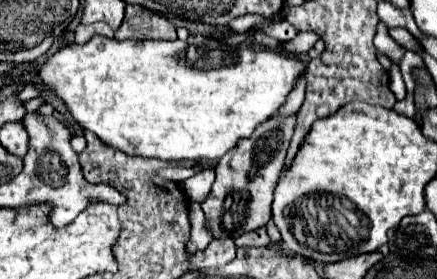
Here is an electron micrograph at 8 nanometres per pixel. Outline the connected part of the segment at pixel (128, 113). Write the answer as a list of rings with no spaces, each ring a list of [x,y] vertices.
[[[93,36],[89,42],[85,44],[69,44],[59,48],[43,66],[39,66],[37,78],[41,82],[41,86],[55,96],[59,102],[63,102],[63,106],[69,110],[69,114],[73,116],[73,122],[79,124],[83,130],[89,130],[93,134],[97,134],[101,138],[101,142],[105,142],[105,146],[113,146],[115,150],[121,150],[129,156],[141,156],[141,158],[157,158],[157,160],[205,160],[205,162],[215,162],[221,158],[221,154],[225,154],[229,148],[233,148],[241,138],[249,138],[255,130],[257,124],[261,124],[263,120],[271,118],[279,106],[285,102],[287,94],[291,92],[295,78],[305,70],[303,62],[297,56],[289,56],[283,52],[271,52],[271,50],[251,50],[247,46],[227,46],[223,42],[217,42],[213,38],[207,36],[189,36],[189,44],[175,40],[175,42],[165,42],[165,40],[115,40],[115,38],[101,38],[101,36]]]

